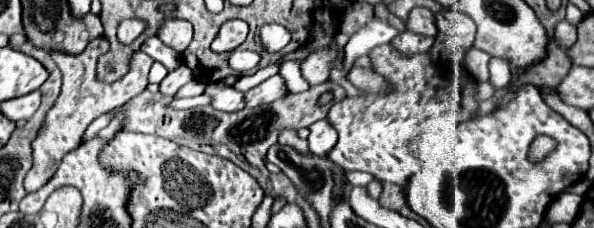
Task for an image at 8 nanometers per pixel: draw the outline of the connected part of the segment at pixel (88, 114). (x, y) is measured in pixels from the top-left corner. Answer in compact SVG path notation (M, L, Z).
M98 36L78 56L68 56L62 52L52 54L56 66L62 72L62 90L60 90L54 106L46 114L46 120L44 120L42 128L38 130L38 136L32 142L32 158L34 160L32 160L32 168L28 170L28 174L24 178L26 192L36 192L54 176L56 166L62 162L64 154L68 154L82 142L86 128L98 116L102 116L104 112L110 112L112 108L122 106L126 100L130 100L136 94L141 94L147 88L148 75L154 60L144 52L136 52L132 56L132 70L120 82L114 82L114 84L98 82L96 80L96 60L104 52L108 52L108 40L104 36Z

